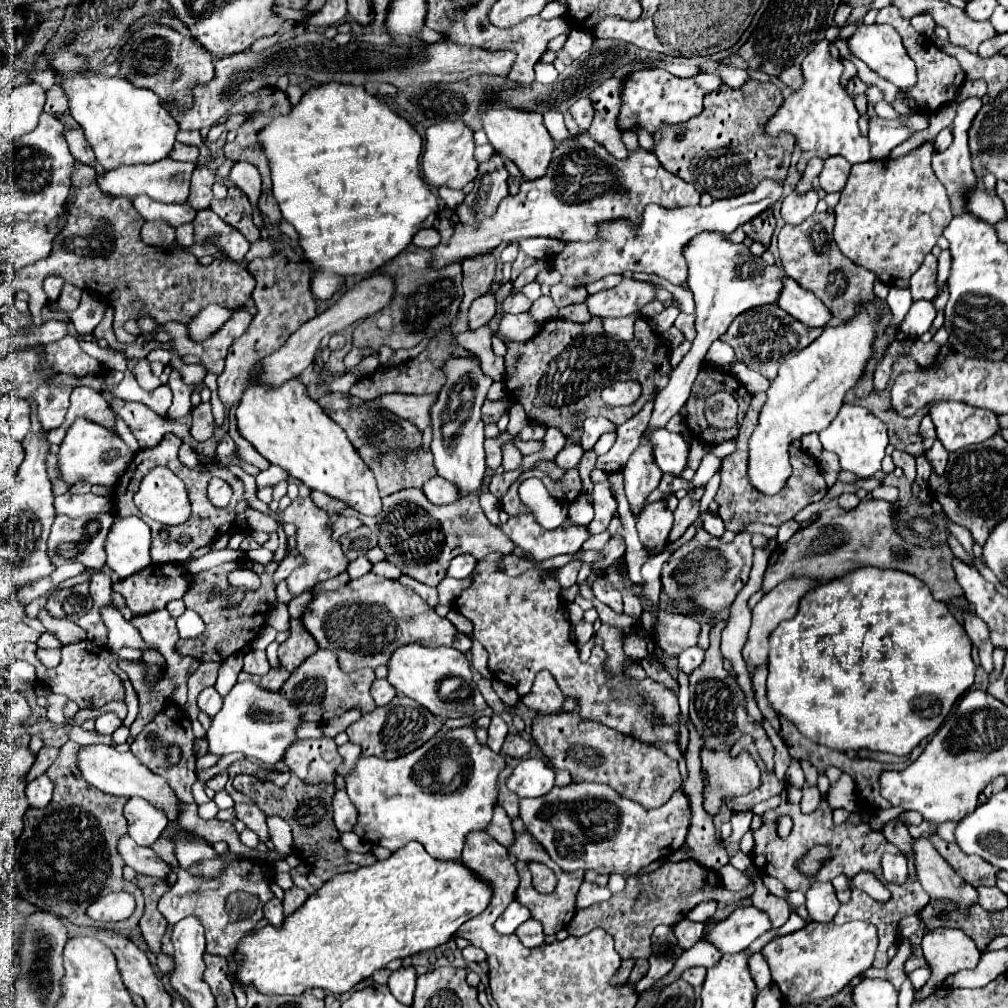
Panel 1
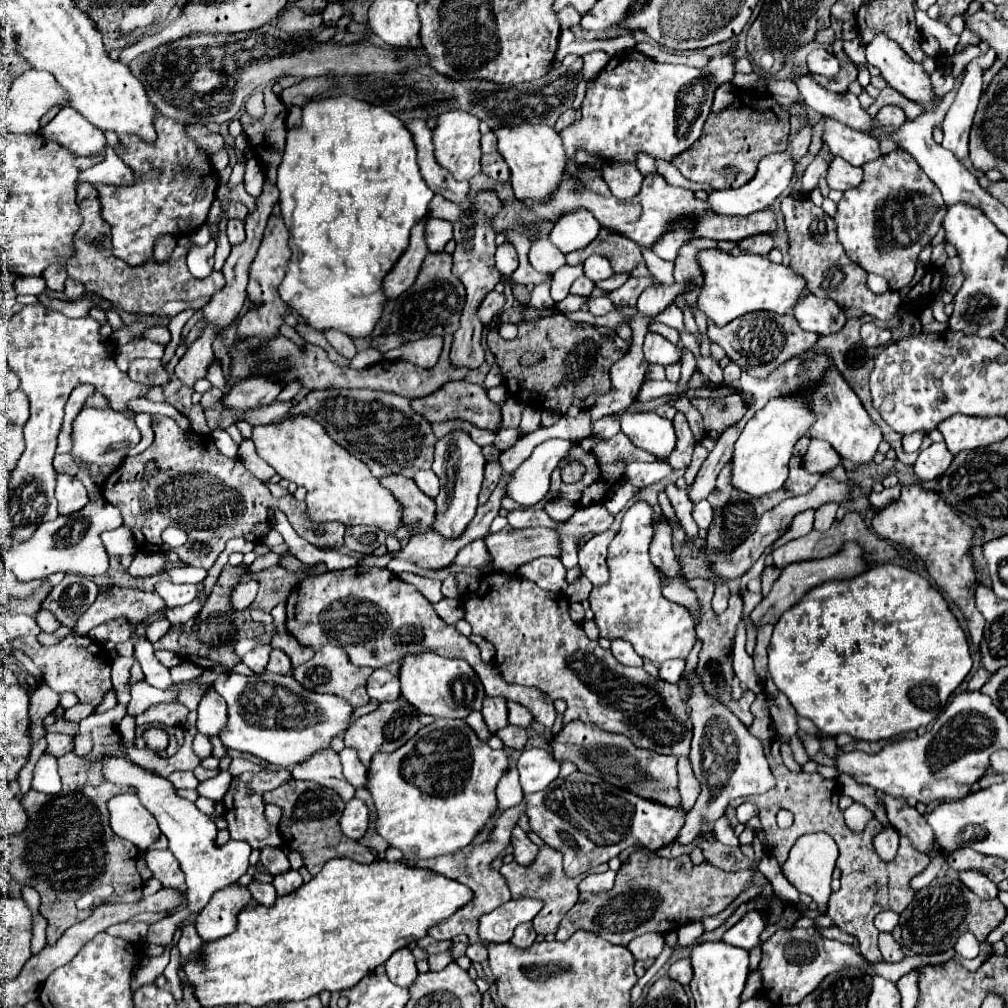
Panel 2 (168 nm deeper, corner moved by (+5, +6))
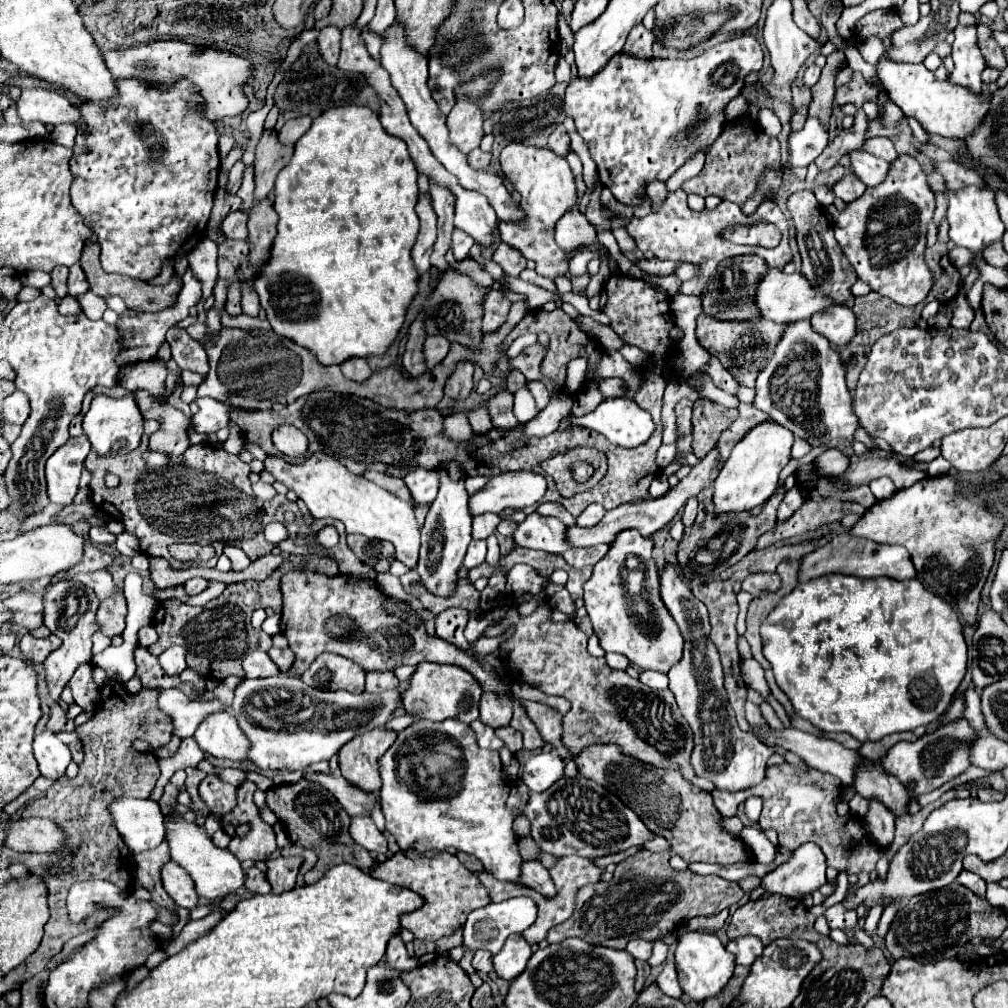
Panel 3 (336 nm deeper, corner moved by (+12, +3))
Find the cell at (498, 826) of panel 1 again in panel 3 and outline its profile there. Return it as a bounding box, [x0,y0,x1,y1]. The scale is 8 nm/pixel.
[520,859,554,897]

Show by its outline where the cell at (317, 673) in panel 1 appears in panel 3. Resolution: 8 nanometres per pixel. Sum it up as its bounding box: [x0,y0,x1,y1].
[300,653,364,693]

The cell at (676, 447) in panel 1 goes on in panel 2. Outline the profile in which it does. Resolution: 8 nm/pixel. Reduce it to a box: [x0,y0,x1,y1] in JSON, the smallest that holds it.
[619,412,675,460]

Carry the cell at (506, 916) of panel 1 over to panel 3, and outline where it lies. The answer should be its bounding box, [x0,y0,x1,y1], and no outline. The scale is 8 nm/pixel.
[464,897,538,955]

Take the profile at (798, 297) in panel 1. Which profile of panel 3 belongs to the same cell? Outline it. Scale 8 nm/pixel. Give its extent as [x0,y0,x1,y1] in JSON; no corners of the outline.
[810,305,856,347]

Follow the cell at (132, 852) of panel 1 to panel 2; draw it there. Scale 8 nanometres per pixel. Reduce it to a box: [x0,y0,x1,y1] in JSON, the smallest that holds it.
[143,850,187,896]

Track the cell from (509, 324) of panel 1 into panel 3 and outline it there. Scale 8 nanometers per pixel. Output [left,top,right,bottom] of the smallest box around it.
[498,143,576,279]

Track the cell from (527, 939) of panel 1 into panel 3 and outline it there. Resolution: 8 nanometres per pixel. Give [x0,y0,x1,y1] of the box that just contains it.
[494,935,532,981]

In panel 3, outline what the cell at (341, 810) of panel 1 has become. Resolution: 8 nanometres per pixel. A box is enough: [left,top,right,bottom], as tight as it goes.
[350,817,388,853]

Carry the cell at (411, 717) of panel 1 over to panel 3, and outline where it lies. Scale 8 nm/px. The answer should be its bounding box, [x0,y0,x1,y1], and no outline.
[338,727,396,791]

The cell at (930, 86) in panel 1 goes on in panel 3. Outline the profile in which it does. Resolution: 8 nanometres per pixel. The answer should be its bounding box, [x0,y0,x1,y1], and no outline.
[856,9,904,49]

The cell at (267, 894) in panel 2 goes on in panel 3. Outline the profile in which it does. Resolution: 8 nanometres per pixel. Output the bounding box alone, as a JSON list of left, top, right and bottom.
[244,867,270,895]

